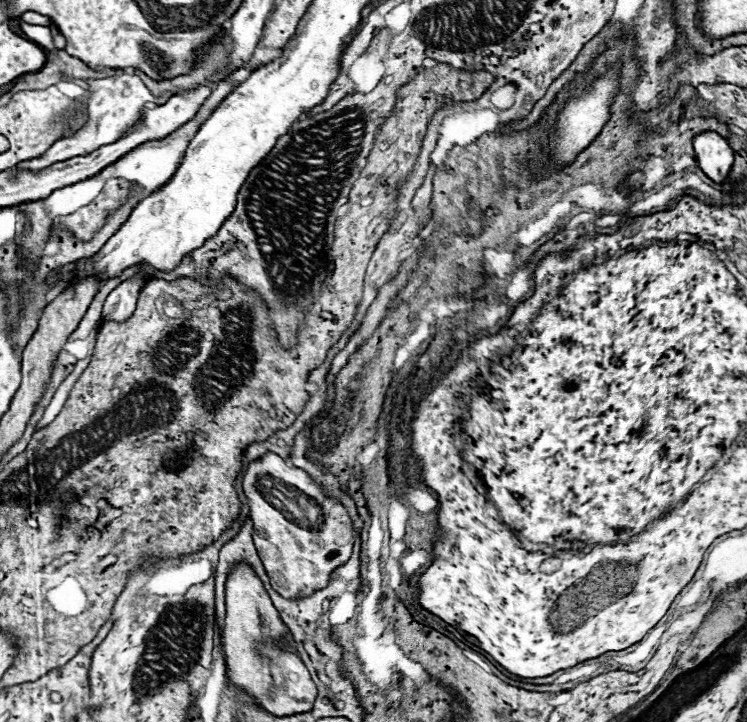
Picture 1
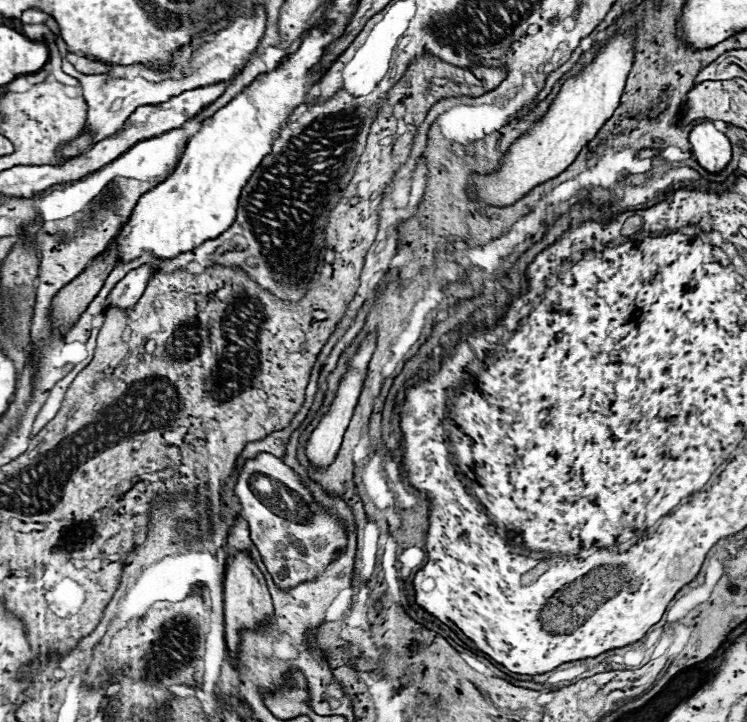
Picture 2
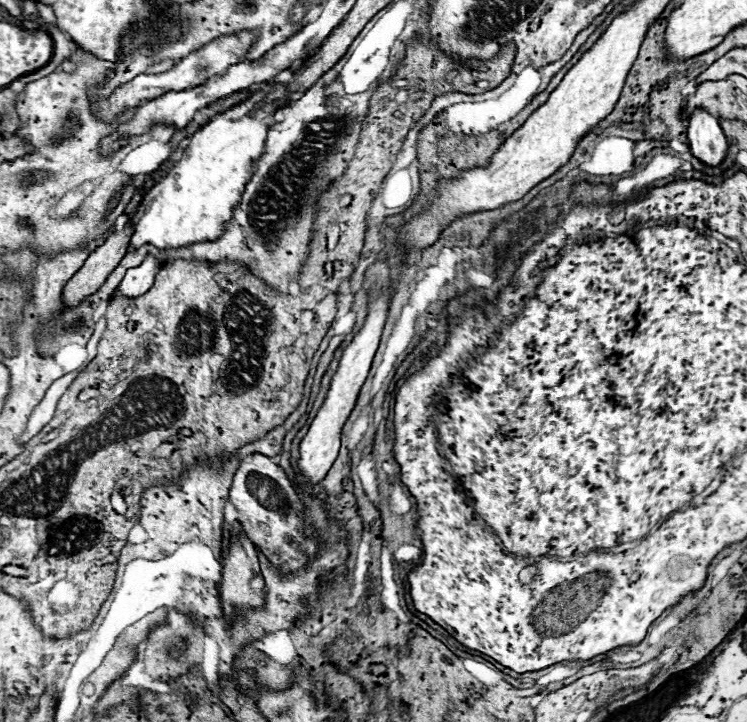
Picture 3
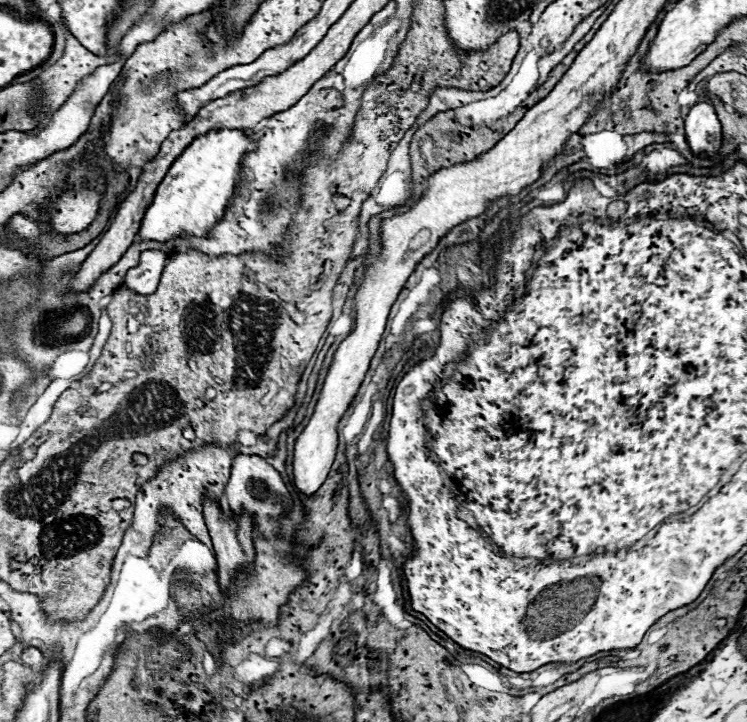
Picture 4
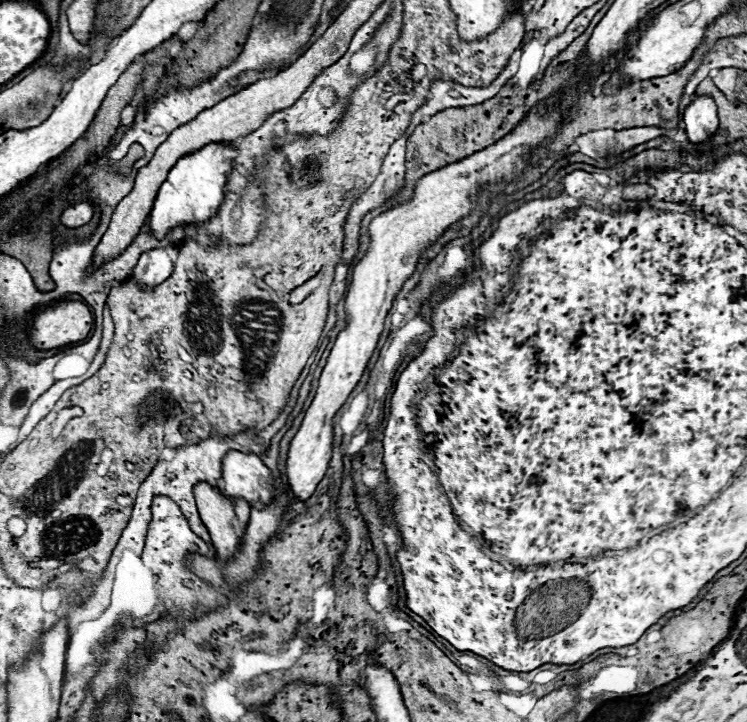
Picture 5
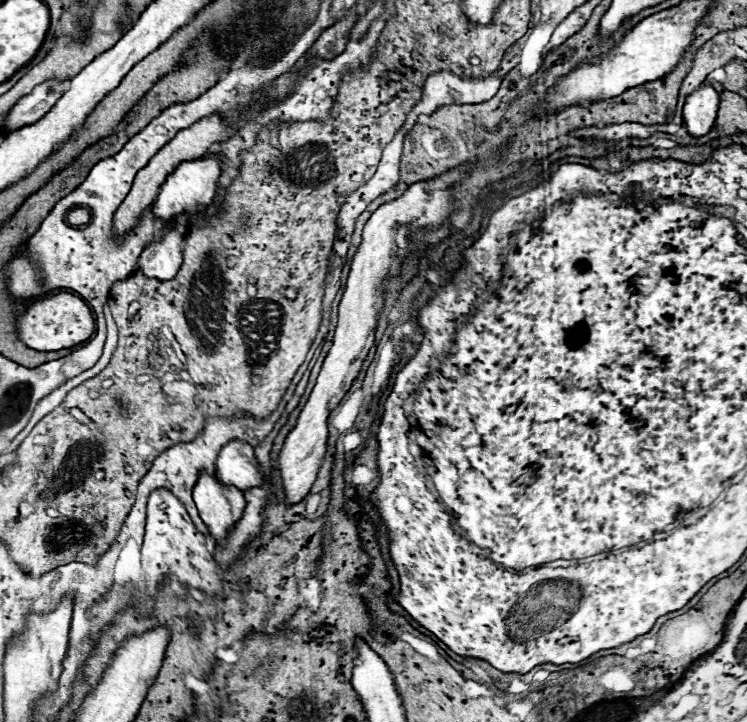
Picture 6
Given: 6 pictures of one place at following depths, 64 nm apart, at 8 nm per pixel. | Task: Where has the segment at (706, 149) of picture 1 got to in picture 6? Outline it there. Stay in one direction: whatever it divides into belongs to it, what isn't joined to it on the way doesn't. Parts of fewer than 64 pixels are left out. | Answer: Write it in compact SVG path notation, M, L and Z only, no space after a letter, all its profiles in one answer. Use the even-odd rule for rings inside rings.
M710 84L698 86L684 102L684 122L692 136L704 136L710 132L718 112L718 92Z

